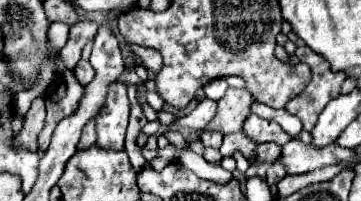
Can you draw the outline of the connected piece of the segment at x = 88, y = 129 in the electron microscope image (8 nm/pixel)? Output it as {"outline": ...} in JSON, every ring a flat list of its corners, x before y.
{"outline":[[92,119,92,121,86,123,86,127,84,127,84,131,82,131,82,139,80,139,78,149,86,149,86,147,92,145,94,141,96,141,96,121]]}

